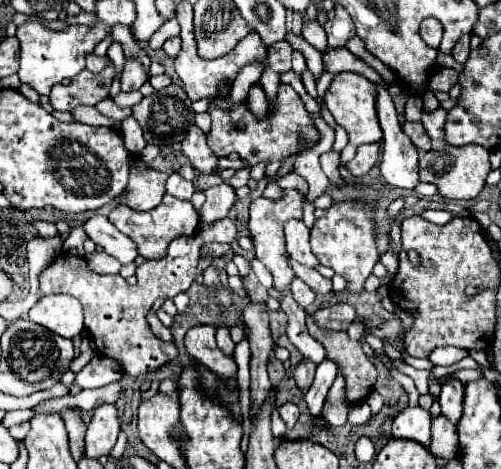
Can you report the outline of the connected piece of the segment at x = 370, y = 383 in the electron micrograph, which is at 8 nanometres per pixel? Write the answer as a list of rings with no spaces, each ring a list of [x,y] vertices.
[[[312,313],[306,321],[310,335],[318,339],[326,347],[326,357],[336,361],[346,377],[346,397],[350,403],[362,401],[374,387],[376,381],[376,367],[374,363],[362,353],[360,341],[350,341],[346,331],[322,331],[316,323]]]

